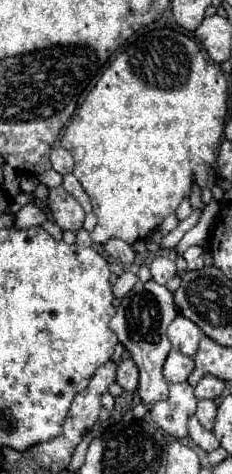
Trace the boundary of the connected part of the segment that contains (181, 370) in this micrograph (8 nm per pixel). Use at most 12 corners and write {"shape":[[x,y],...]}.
{"shape":[[171,350],[163,376],[171,384],[185,382],[195,368],[191,356]]}

